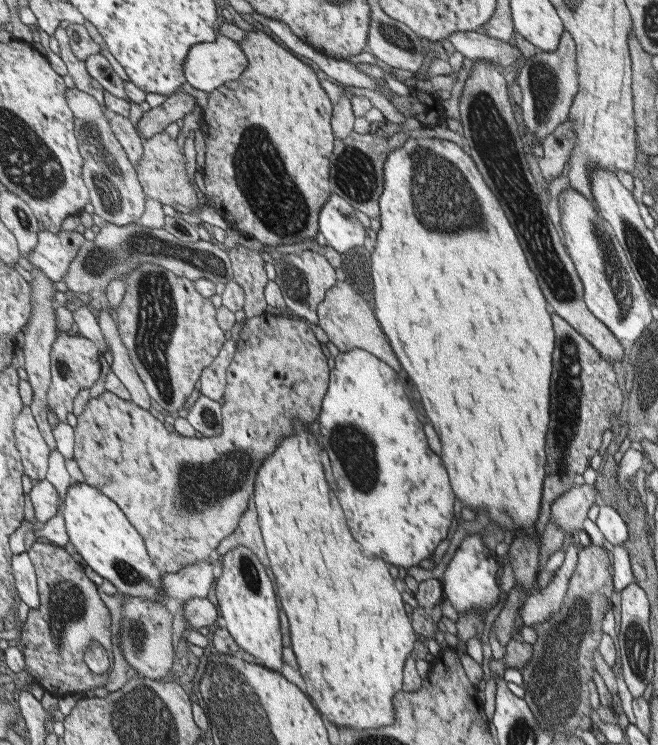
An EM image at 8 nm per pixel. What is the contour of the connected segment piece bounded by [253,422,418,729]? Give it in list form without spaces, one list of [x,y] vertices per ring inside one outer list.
[[[297,422],[297,423],[296,423],[296,426],[295,426],[295,431],[296,431],[296,434],[291,434],[291,435],[289,435],[289,436],[287,436],[287,437],[286,437],[286,438],[285,438],[285,439],[282,439],[282,440],[281,440],[281,442],[277,442],[277,449],[276,449],[276,450],[273,450],[273,454],[269,454],[269,456],[268,456],[268,457],[267,457],[267,458],[265,458],[265,460],[264,460],[264,462],[263,462],[263,464],[262,464],[262,465],[261,465],[261,466],[260,466],[260,468],[259,468],[259,469],[257,469],[257,472],[256,472],[256,479],[255,479],[255,492],[254,492],[254,493],[253,493],[253,502],[254,502],[254,506],[255,506],[255,512],[256,512],[256,514],[257,514],[257,518],[259,518],[259,522],[258,522],[258,524],[259,524],[259,528],[261,528],[261,532],[260,532],[260,533],[261,533],[261,536],[263,536],[263,538],[262,538],[262,539],[263,539],[263,542],[265,542],[265,550],[267,550],[267,558],[269,558],[269,570],[271,570],[271,574],[273,574],[273,578],[277,578],[277,598],[281,598],[281,608],[283,608],[283,610],[285,610],[285,614],[287,614],[287,620],[289,620],[289,634],[291,634],[291,648],[293,648],[293,652],[289,652],[289,656],[290,656],[290,658],[291,658],[291,654],[295,654],[295,658],[297,658],[297,664],[299,664],[299,674],[301,674],[301,678],[303,678],[303,682],[305,682],[305,694],[309,694],[309,698],[313,698],[313,702],[317,702],[317,710],[321,710],[321,714],[325,714],[325,718],[327,718],[327,720],[329,720],[329,722],[333,722],[333,724],[337,724],[337,726],[351,726],[351,728],[355,728],[355,729],[357,729],[357,728],[361,728],[361,729],[363,729],[363,728],[367,728],[367,729],[372,729],[372,728],[379,728],[379,726],[387,726],[387,725],[391,725],[391,724],[392,724],[392,722],[395,722],[395,721],[396,721],[396,720],[395,720],[395,718],[396,718],[396,709],[395,709],[395,707],[393,707],[393,706],[391,706],[391,702],[393,702],[393,701],[394,701],[394,699],[395,699],[395,694],[396,694],[396,693],[397,693],[397,692],[399,692],[399,691],[400,691],[400,690],[401,690],[401,688],[402,688],[402,670],[403,670],[403,665],[404,665],[404,662],[405,662],[405,659],[406,659],[406,658],[407,658],[407,657],[408,657],[408,656],[413,656],[413,650],[417,650],[417,637],[418,637],[418,634],[417,634],[417,632],[415,632],[415,630],[413,630],[413,626],[411,626],[411,612],[413,612],[413,608],[412,608],[412,610],[409,610],[409,606],[405,606],[405,591],[407,591],[407,590],[403,590],[403,589],[401,589],[401,586],[397,586],[397,581],[398,581],[398,580],[399,580],[399,579],[400,579],[400,577],[396,577],[396,578],[393,578],[393,565],[390,565],[390,564],[389,564],[389,562],[383,562],[383,560],[379,560],[379,558],[373,558],[373,556],[365,556],[365,554],[363,554],[363,552],[359,552],[359,546],[357,546],[357,542],[355,542],[355,540],[353,540],[353,538],[351,538],[351,534],[349,534],[349,530],[347,530],[347,526],[345,526],[345,518],[343,518],[343,512],[341,512],[341,508],[339,508],[339,504],[337,504],[337,500],[335,500],[335,496],[333,496],[333,494],[331,494],[331,492],[329,492],[329,488],[327,488],[327,482],[325,482],[325,477],[324,477],[324,472],[323,472],[323,465],[322,465],[322,462],[321,462],[321,459],[320,459],[320,456],[319,456],[319,452],[321,452],[321,450],[322,450],[322,448],[321,448],[321,444],[320,444],[320,443],[319,443],[319,442],[317,442],[317,438],[313,438],[313,436],[312,436],[312,435],[311,435],[311,434],[309,434],[309,431],[308,431],[308,426],[309,426],[309,424],[299,424],[299,422]]]

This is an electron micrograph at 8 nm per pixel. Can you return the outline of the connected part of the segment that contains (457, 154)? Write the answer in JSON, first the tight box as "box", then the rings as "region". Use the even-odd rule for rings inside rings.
{"box":[370,134,555,536],"region":[[[421,134],[409,136],[399,148],[386,154],[381,171],[383,180],[382,191],[378,198],[379,216],[377,217],[380,228],[373,235],[375,246],[370,253],[373,314],[383,334],[389,340],[389,346],[395,352],[401,368],[407,372],[409,380],[413,382],[421,398],[421,406],[427,420],[431,422],[435,432],[439,432],[437,436],[439,442],[443,444],[441,460],[445,462],[445,470],[449,470],[449,478],[453,478],[453,494],[457,494],[457,500],[461,500],[465,506],[475,510],[484,508],[487,516],[490,517],[486,522],[495,520],[501,528],[511,532],[519,528],[531,536],[534,533],[534,522],[539,514],[541,484],[543,484],[543,476],[546,475],[543,470],[545,466],[543,446],[545,446],[547,420],[549,420],[549,376],[551,376],[551,352],[555,340],[551,330],[551,320],[545,310],[545,300],[539,292],[535,274],[527,268],[519,242],[515,240],[515,234],[509,228],[509,222],[503,216],[497,198],[485,186],[473,160],[465,152],[461,152],[459,146],[455,146],[449,140],[426,138]],[[433,174],[435,180],[439,182],[419,182],[419,176],[423,176],[423,180],[431,180]]]}

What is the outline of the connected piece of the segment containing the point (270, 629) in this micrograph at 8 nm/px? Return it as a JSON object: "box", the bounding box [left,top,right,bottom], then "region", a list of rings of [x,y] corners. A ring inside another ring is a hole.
{"box":[215,546,281,670],"region":[[[238,546],[220,556],[221,575],[215,582],[217,611],[225,621],[225,628],[239,648],[251,655],[258,665],[271,670],[281,668],[281,634],[277,620],[277,602],[271,580],[255,554],[246,547]]]}

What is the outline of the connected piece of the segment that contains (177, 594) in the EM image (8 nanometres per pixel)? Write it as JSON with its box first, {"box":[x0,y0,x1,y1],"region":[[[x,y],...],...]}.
{"box":[163,560,213,601],"region":[[[198,560],[189,566],[184,566],[175,573],[163,573],[164,599],[177,598],[187,601],[190,598],[206,598],[213,575],[212,560]]]}

